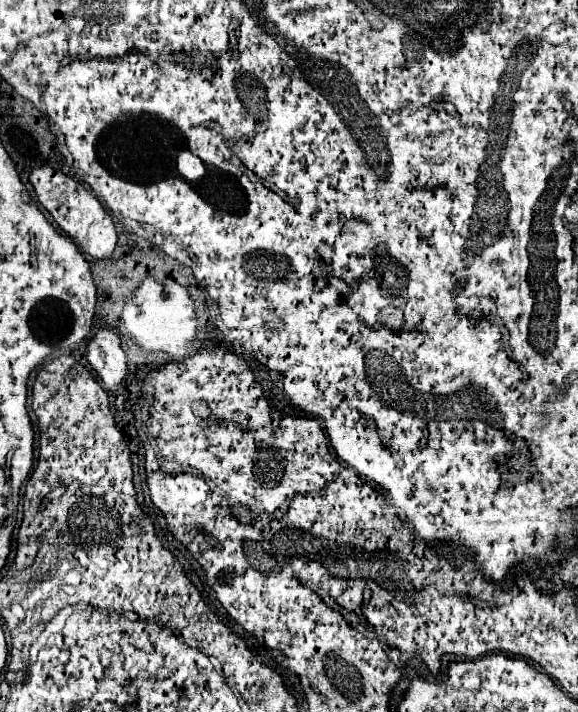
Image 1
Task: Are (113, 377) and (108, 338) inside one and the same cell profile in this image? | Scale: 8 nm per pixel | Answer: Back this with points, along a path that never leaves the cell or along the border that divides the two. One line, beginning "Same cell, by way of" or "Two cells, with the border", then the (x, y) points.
Same cell, by way of (111, 358)

